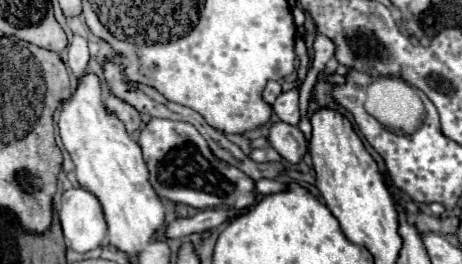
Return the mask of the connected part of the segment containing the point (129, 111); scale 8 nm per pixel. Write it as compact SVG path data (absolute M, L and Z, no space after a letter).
M112 92L104 94L104 104L110 112L114 112L128 128L128 132L134 132L140 128L142 118L140 112L136 112L136 108L132 108L130 104L124 104L124 100L116 100L116 96L112 96Z

